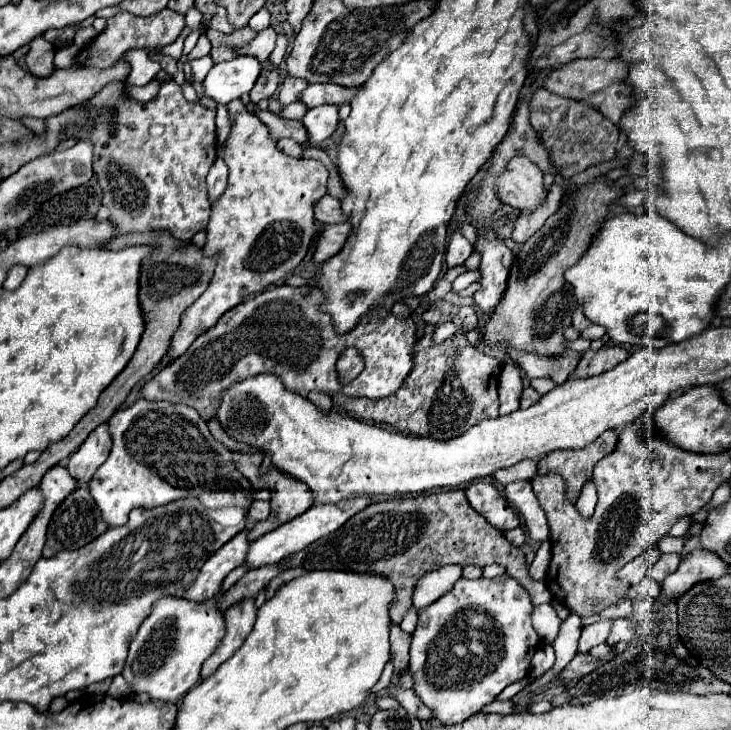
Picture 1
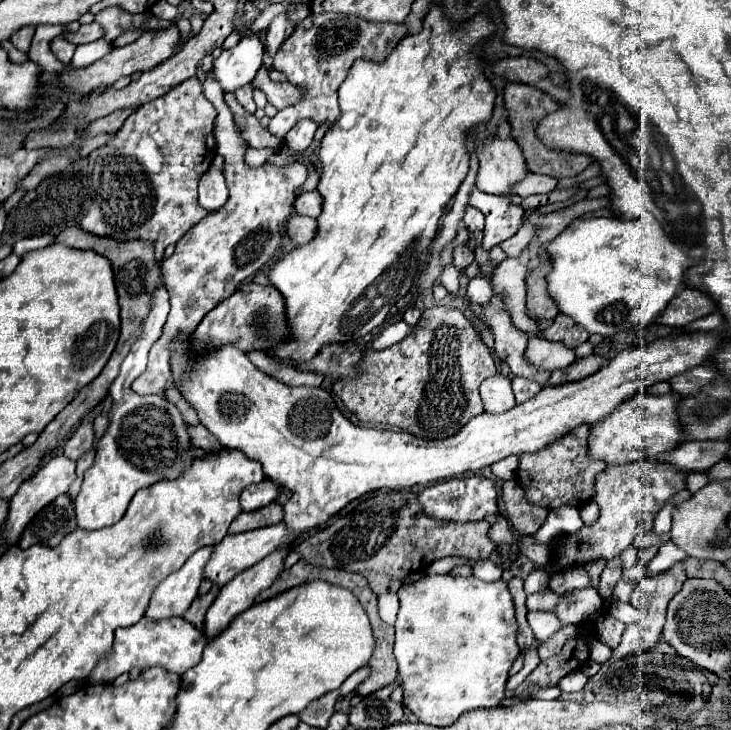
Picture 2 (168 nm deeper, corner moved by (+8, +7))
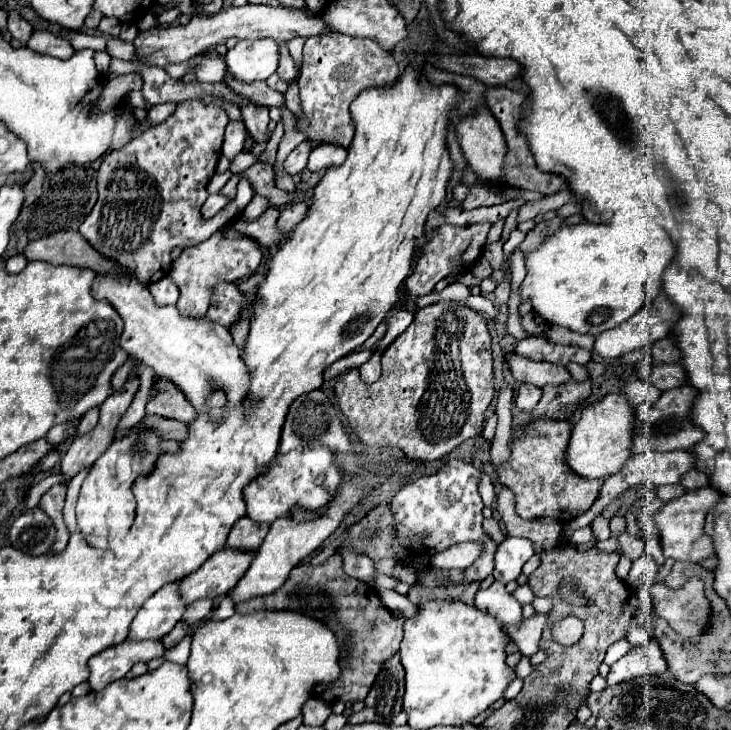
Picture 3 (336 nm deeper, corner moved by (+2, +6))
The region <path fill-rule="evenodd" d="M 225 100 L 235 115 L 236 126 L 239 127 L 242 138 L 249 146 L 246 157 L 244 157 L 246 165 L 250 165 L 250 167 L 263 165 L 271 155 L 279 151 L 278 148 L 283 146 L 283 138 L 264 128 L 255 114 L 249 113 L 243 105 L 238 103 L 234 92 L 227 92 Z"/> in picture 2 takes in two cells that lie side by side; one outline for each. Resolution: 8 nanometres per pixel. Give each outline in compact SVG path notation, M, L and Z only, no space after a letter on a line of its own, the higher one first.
M227 92L225 100L235 115L236 126L239 127L242 138L246 140L249 147L261 149L263 147L280 148L283 146L283 138L274 135L269 129L264 128L255 114L249 113L249 111L244 109L243 105L238 103L234 92Z
M248 147L244 161L246 161L246 165L250 165L250 167L259 167L260 165L263 165L265 162L267 162L271 155L277 153L278 151L279 150L276 147L263 147L261 149Z

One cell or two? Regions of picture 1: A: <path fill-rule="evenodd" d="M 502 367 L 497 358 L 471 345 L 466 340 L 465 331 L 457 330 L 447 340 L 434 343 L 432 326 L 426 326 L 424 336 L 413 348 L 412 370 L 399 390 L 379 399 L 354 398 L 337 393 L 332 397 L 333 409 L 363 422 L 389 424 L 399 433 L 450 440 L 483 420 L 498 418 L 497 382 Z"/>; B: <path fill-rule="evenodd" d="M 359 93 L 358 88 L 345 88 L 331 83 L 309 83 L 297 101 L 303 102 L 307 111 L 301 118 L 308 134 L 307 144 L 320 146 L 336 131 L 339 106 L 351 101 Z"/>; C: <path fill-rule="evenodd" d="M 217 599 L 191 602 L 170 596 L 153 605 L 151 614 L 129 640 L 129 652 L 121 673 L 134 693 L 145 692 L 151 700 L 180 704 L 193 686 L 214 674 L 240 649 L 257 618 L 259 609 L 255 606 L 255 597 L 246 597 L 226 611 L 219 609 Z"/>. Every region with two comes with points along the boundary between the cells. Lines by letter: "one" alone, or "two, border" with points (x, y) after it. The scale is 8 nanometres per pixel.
A: one
B: two, border (338, 107), (335, 104), (322, 104), (307, 110)
C: two, border (223, 611), (224, 634), (213, 652), (201, 665), (201, 678)

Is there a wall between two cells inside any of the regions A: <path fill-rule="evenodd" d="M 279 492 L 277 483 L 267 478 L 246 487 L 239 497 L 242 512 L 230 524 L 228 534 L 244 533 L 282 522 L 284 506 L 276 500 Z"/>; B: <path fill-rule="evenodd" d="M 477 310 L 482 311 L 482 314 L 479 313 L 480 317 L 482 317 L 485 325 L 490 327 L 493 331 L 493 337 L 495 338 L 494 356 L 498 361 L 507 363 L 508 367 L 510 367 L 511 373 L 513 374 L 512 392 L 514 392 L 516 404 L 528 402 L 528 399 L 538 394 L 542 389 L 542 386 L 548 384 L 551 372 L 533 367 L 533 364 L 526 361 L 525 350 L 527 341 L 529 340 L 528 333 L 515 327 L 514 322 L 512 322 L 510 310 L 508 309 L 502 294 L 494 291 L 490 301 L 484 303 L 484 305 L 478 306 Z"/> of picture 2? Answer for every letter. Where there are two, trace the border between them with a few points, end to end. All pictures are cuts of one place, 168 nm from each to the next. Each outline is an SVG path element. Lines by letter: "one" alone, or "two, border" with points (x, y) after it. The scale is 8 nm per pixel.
A: two, border (275, 500), (255, 510), (242, 512)
B: two, border (513, 376), (531, 378), (542, 385)

